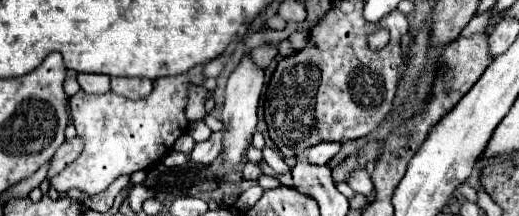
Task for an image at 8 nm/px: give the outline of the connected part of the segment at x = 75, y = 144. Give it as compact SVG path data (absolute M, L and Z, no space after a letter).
M73 137L71 141L65 141L57 153L53 155L53 161L51 161L51 169L47 173L49 179L53 179L57 173L61 173L65 169L65 165L73 163L79 155L81 155L81 149L83 149L83 141L81 137Z

